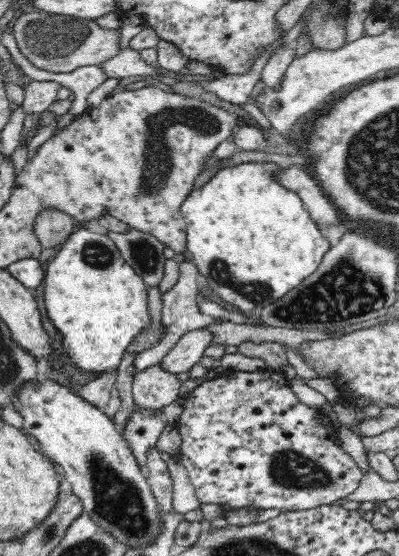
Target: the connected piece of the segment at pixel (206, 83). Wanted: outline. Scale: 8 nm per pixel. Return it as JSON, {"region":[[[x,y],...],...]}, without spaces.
{"region":[[[269,48],[268,51],[265,51],[260,58],[258,58],[255,62],[254,65],[251,67],[251,70],[246,72],[244,75],[224,75],[220,78],[214,78],[211,80],[198,80],[198,81],[193,81],[196,85],[202,87],[206,91],[209,91],[210,93],[214,93],[214,95],[217,95],[220,99],[223,99],[224,101],[228,101],[230,103],[233,103],[234,105],[239,105],[240,107],[246,103],[248,103],[248,99],[251,97],[252,89],[254,89],[254,85],[256,85],[256,81],[261,79],[261,72],[263,70],[263,67],[266,65],[267,61],[269,60],[268,57],[269,55],[272,54],[270,49],[274,48]]]}

